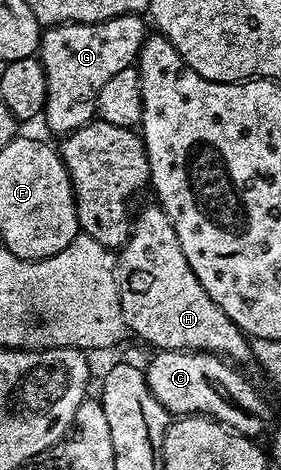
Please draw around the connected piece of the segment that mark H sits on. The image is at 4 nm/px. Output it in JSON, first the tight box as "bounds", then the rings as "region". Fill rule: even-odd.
{"bounds":[116,206,251,364],"region":[[[161,206],[146,207],[142,212],[137,212],[136,218],[132,223],[130,239],[117,252],[116,270],[118,272],[118,292],[120,293],[120,301],[122,302],[122,312],[124,313],[124,321],[126,322],[129,334],[131,336],[139,335],[146,343],[151,343],[151,348],[161,349],[163,351],[204,351],[211,355],[221,355],[227,361],[233,361],[235,364],[251,362],[250,342],[247,335],[234,324],[224,313],[224,309],[220,309],[220,305],[216,305],[216,301],[212,301],[212,297],[208,297],[208,293],[204,293],[204,285],[200,285],[200,281],[196,277],[196,273],[192,273],[192,265],[188,265],[188,257],[184,257],[184,249],[180,245],[180,237],[176,237],[176,229],[172,229],[172,221],[162,212]]]}

